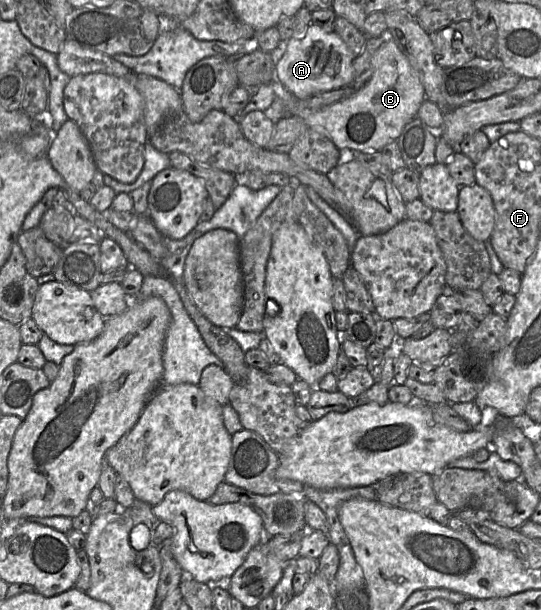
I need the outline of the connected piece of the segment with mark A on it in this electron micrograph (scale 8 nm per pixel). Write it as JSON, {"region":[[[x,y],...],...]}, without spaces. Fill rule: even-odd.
{"region":[[[310,24],[300,37],[286,42],[285,51],[276,65],[275,79],[298,99],[349,85],[355,79],[354,56],[335,32]]]}

